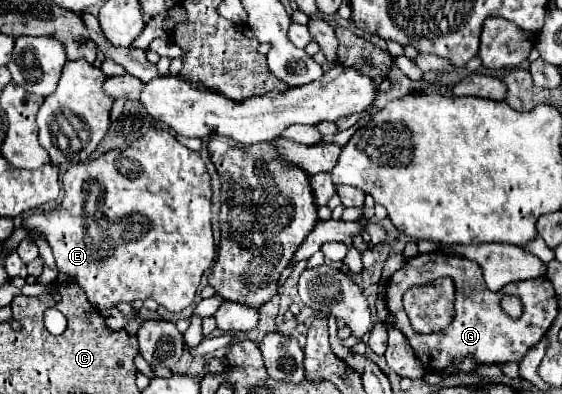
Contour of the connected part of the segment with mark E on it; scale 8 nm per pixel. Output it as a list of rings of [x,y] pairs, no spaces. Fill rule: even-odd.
[[[162,128],[148,130],[140,140],[110,150],[96,160],[72,164],[64,176],[62,202],[42,214],[32,214],[23,227],[38,230],[50,244],[60,276],[74,278],[86,292],[88,302],[98,308],[114,308],[118,302],[134,302],[152,298],[170,312],[180,312],[196,296],[202,274],[216,258],[214,236],[210,226],[212,184],[210,174],[198,152],[182,146],[174,134]],[[102,212],[102,238],[88,236],[94,216]]]

